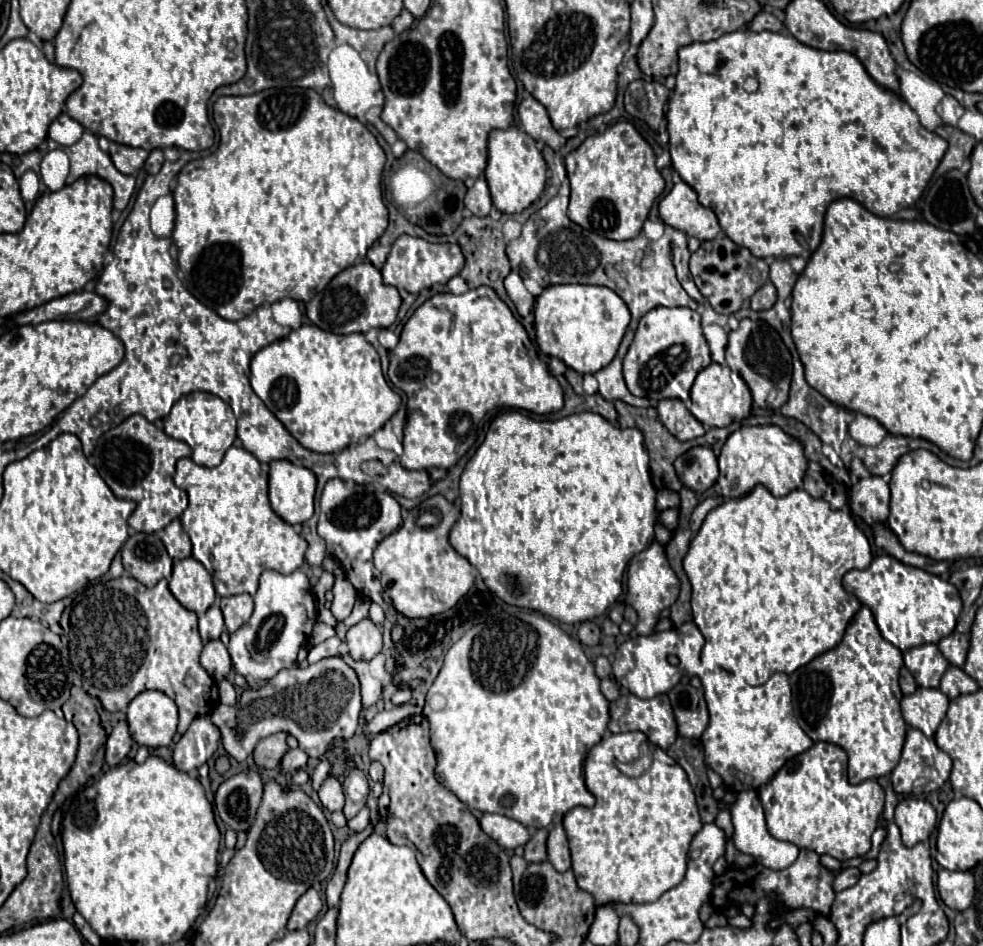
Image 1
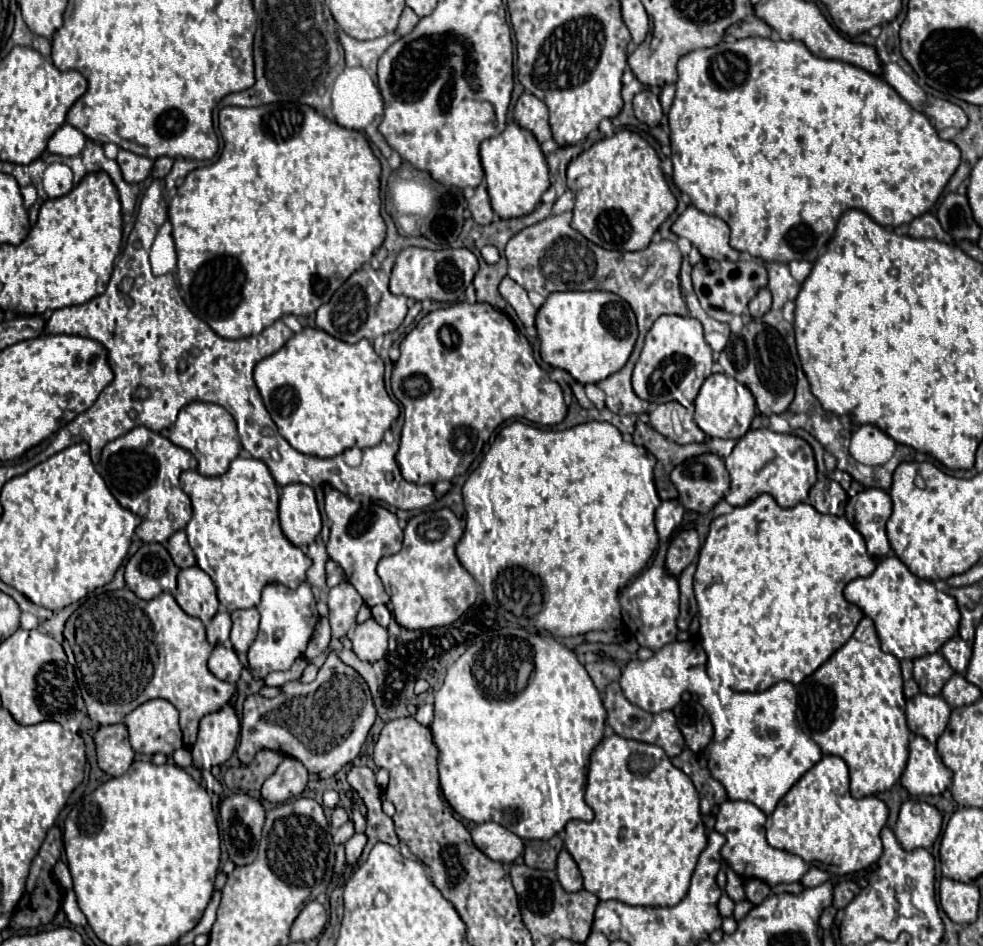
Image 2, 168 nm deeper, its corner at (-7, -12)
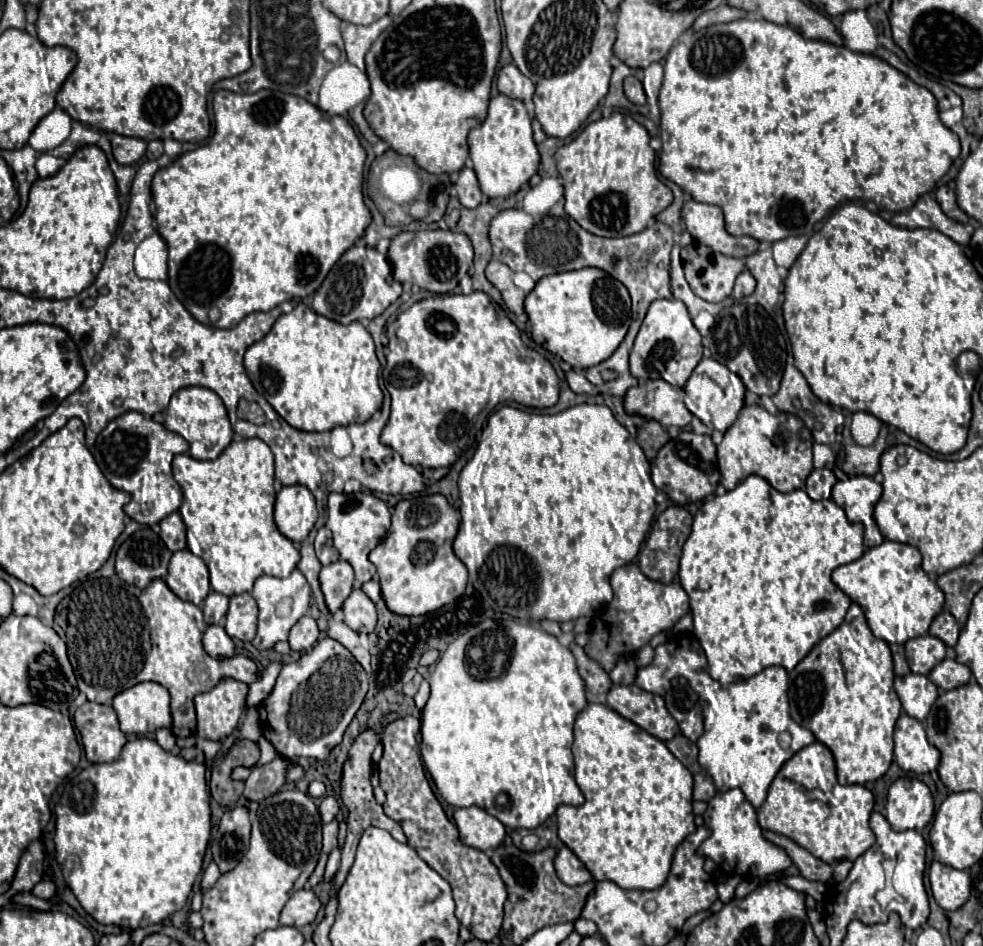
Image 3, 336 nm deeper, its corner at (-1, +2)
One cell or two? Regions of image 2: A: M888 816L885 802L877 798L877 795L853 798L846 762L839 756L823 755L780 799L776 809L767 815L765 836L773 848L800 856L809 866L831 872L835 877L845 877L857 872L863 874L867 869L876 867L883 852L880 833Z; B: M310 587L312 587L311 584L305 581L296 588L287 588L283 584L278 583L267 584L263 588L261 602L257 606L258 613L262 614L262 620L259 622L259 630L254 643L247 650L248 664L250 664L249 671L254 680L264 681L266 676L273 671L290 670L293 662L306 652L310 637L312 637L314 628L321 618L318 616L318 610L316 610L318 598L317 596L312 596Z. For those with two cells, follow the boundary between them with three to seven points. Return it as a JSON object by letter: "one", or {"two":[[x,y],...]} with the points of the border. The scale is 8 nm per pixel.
{"A":"one","B":"one"}

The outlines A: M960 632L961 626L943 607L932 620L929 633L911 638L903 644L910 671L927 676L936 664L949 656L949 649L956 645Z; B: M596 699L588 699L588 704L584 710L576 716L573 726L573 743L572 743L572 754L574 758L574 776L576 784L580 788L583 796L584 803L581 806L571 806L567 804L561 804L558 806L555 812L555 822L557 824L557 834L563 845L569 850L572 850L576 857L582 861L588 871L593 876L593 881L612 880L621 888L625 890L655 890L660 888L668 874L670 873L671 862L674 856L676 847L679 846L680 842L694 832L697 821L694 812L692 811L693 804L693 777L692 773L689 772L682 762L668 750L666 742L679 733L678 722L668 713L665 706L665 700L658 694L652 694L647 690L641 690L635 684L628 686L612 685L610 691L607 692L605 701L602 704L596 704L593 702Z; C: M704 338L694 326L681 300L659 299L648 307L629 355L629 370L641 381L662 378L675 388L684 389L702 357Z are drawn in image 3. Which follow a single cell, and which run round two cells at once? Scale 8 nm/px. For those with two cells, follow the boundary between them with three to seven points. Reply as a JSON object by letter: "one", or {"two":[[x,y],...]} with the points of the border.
{"A":{"two":[[928,633],[935,635],[949,648]]},"B":{"two":[[605,701],[620,714],[665,742]]},"C":"one"}

